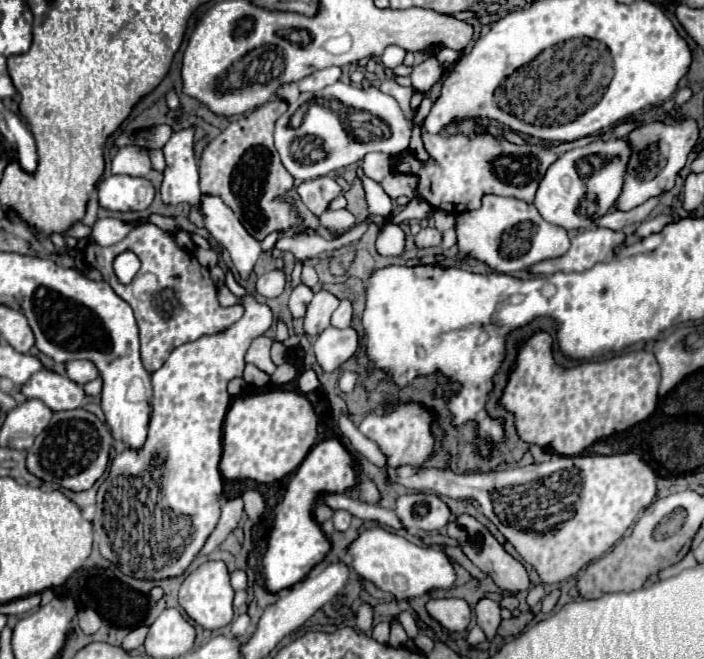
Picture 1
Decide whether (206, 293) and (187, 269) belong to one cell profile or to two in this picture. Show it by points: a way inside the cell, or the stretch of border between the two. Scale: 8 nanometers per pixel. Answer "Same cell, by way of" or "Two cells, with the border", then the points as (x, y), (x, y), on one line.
Same cell, by way of (198, 280)

